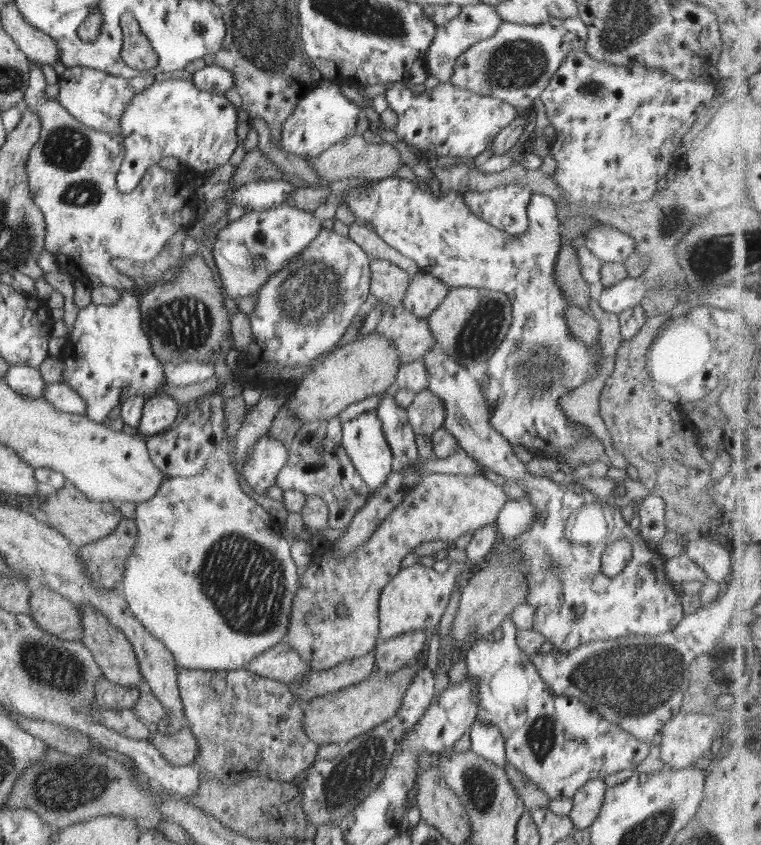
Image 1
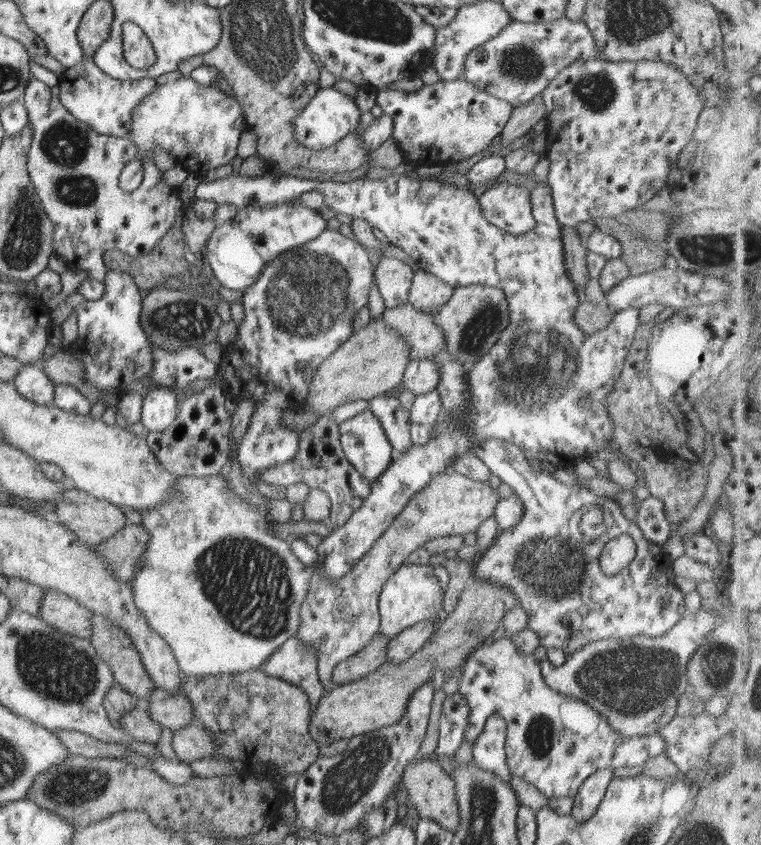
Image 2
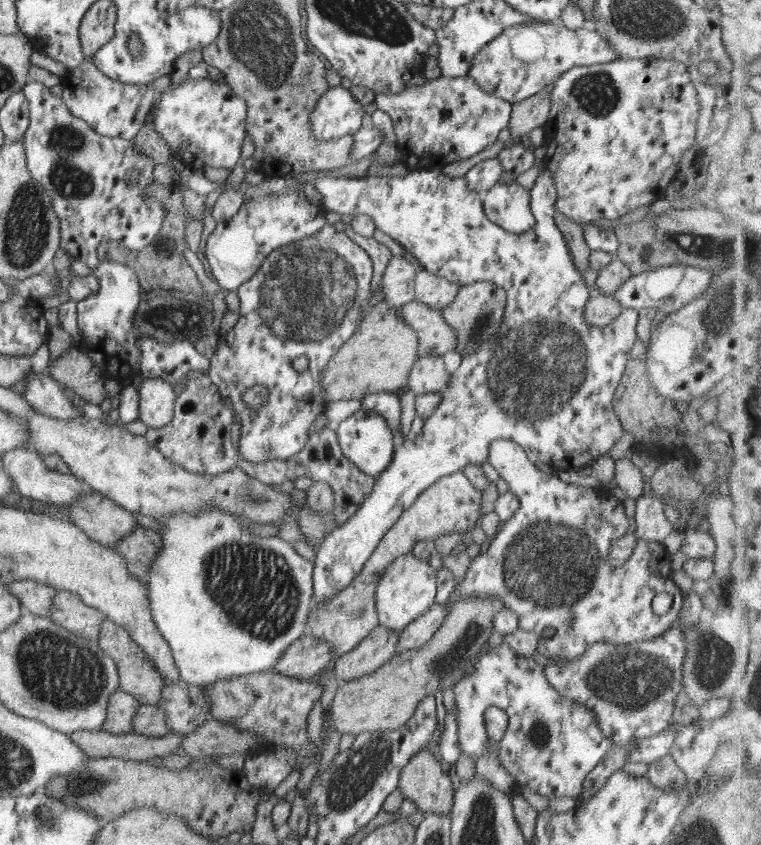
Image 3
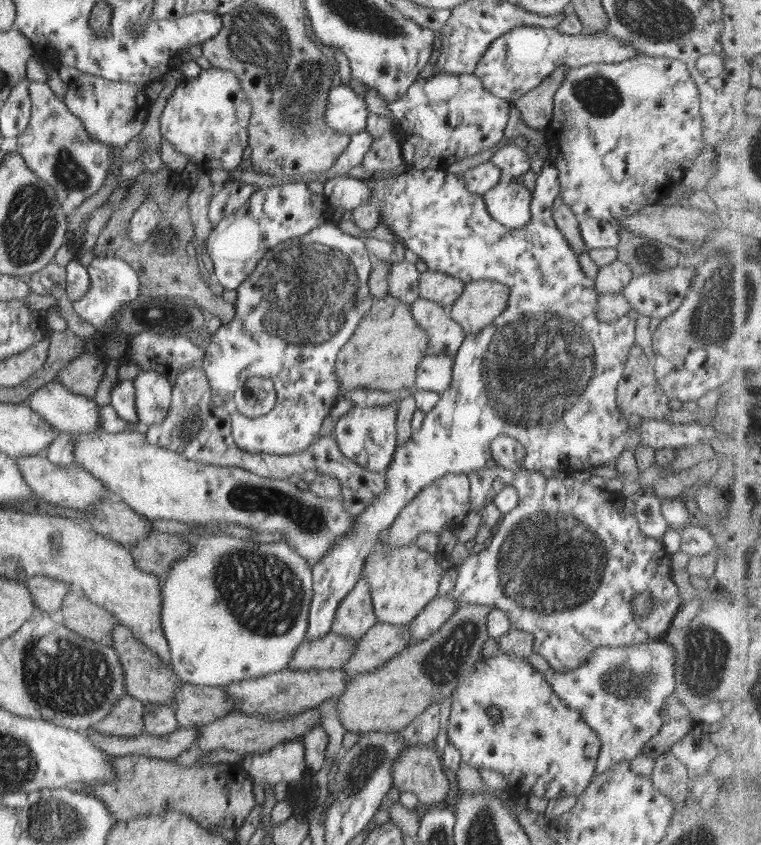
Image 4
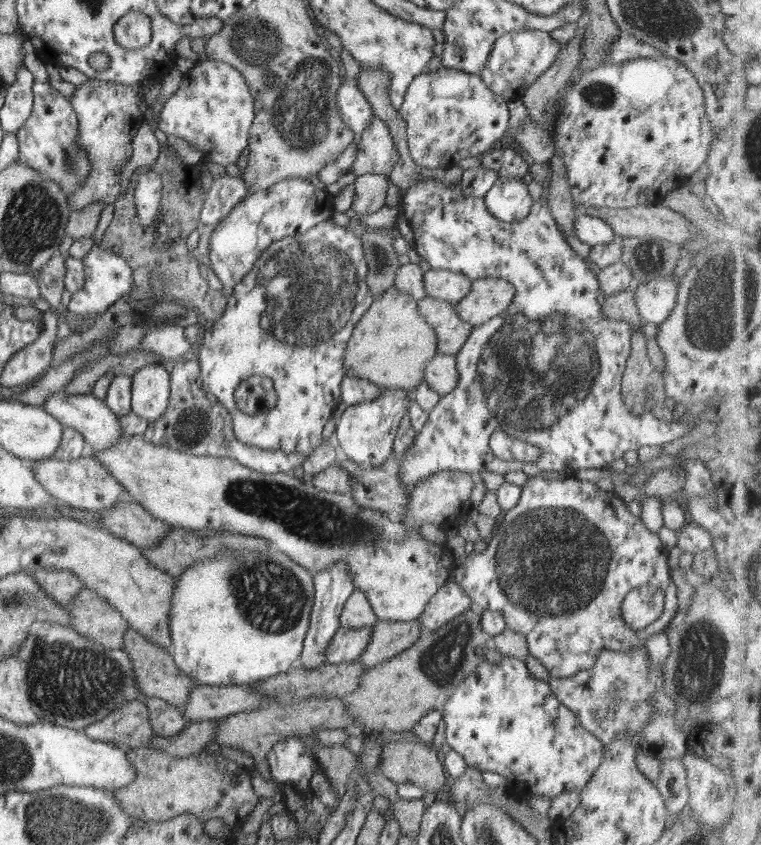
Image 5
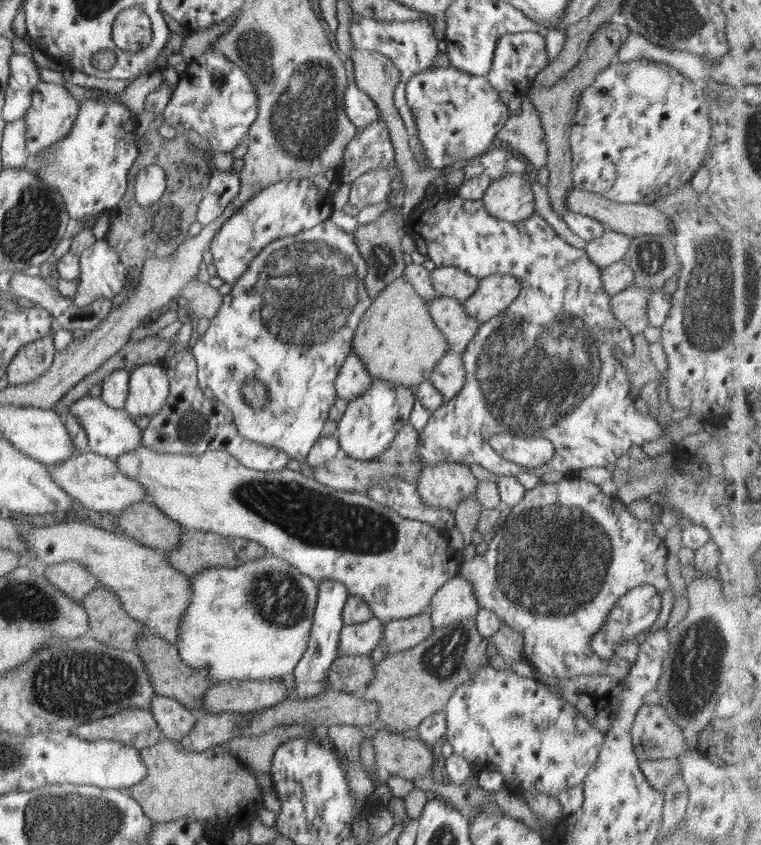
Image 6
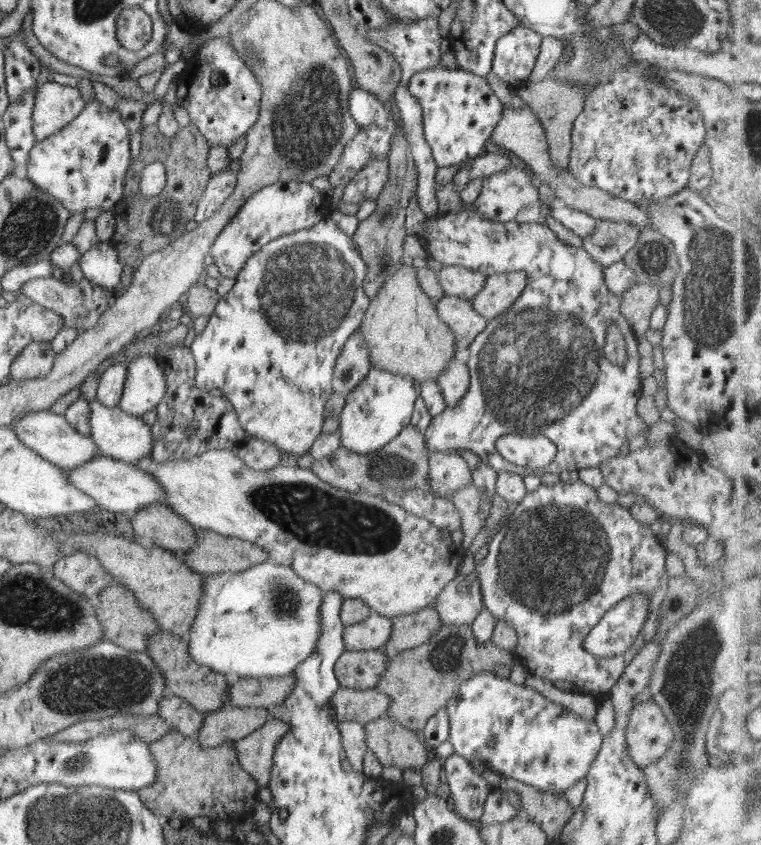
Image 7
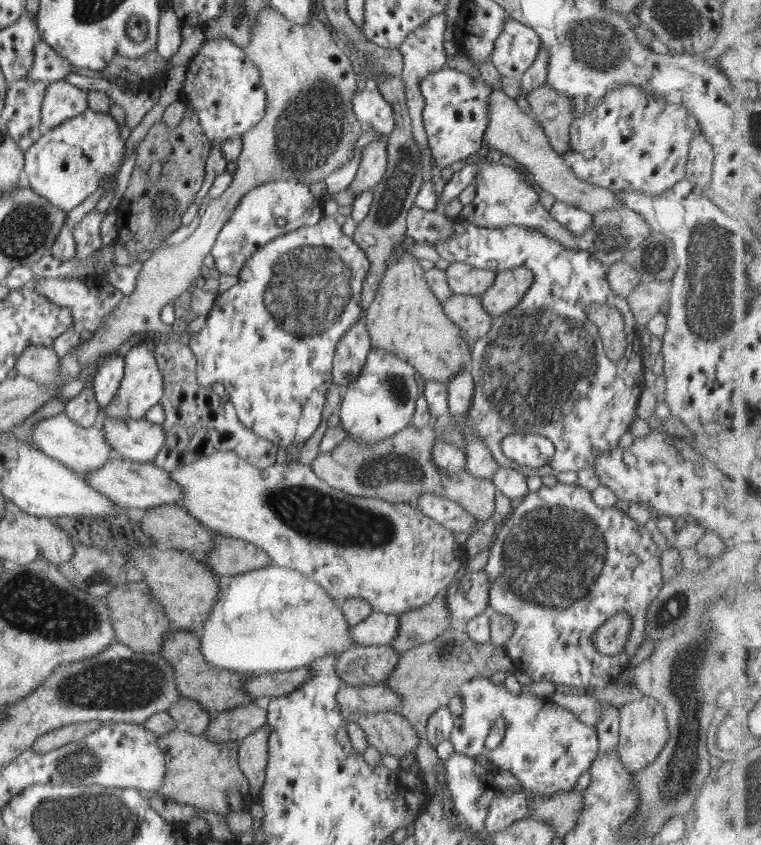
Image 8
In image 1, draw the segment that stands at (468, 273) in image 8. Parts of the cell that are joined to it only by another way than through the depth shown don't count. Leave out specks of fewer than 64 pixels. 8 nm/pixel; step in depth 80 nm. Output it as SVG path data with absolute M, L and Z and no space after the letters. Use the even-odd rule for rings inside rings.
M420 270L412 276L402 305L418 318L427 318L447 297L449 289L439 278Z

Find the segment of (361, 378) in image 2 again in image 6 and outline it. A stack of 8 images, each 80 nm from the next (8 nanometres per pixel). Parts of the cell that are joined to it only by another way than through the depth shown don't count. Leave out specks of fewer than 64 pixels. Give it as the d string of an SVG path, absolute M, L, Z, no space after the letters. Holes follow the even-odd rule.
M403 275L373 299L360 319L351 350L365 364L372 378L408 388L428 380L434 365L448 352L446 337L432 320L427 301L416 294Z

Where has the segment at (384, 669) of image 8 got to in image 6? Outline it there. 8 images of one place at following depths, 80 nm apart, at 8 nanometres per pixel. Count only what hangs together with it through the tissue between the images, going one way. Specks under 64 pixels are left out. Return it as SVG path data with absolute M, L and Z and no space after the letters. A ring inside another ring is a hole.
M342 655L330 666L330 688L344 692L361 691L373 678L376 663L369 655Z

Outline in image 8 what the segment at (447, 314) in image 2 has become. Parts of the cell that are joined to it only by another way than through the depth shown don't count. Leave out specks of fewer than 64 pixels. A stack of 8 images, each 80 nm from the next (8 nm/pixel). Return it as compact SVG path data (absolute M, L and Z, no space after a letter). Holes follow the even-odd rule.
M526 266L500 271L480 296L481 305L492 317L504 314L517 306L532 283L533 272Z

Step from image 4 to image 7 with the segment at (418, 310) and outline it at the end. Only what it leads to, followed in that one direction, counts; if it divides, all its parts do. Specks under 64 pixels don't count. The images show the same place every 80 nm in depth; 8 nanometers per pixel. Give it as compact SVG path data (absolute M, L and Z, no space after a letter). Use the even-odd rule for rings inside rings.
M444 295L435 303L435 309L456 337L458 350L466 348L488 328L489 321L473 309L471 299Z

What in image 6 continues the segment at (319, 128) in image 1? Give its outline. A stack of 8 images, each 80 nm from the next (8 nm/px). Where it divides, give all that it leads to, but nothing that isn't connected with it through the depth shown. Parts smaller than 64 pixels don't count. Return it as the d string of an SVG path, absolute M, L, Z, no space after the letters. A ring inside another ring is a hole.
M354 83L347 86L344 92L344 106L348 119L357 130L364 129L376 120L381 120L380 110L374 101Z

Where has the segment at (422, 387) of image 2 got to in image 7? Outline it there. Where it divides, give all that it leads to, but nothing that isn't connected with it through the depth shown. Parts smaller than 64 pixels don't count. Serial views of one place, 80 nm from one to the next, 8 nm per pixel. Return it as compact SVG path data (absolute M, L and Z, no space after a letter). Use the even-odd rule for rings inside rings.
M452 357L441 375L435 379L448 407L453 407L466 394L470 384L467 365Z

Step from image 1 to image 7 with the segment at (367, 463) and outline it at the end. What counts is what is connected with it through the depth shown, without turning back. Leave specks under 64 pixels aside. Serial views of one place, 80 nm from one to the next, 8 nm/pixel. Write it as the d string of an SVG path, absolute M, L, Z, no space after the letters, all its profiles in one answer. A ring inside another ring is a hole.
M372 364L363 382L345 398L338 428L341 446L354 453L366 455L383 449L406 425L410 424L414 401L418 398L418 394L414 388L413 378L382 370Z

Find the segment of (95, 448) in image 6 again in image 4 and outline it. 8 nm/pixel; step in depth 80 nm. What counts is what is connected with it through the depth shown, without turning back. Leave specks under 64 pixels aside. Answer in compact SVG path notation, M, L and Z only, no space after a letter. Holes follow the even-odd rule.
M53 380L40 386L29 396L27 404L58 431L66 433L91 433L96 429L102 429L101 422L99 422L99 410L101 408L96 404L94 398L74 394L60 382L54 382Z

